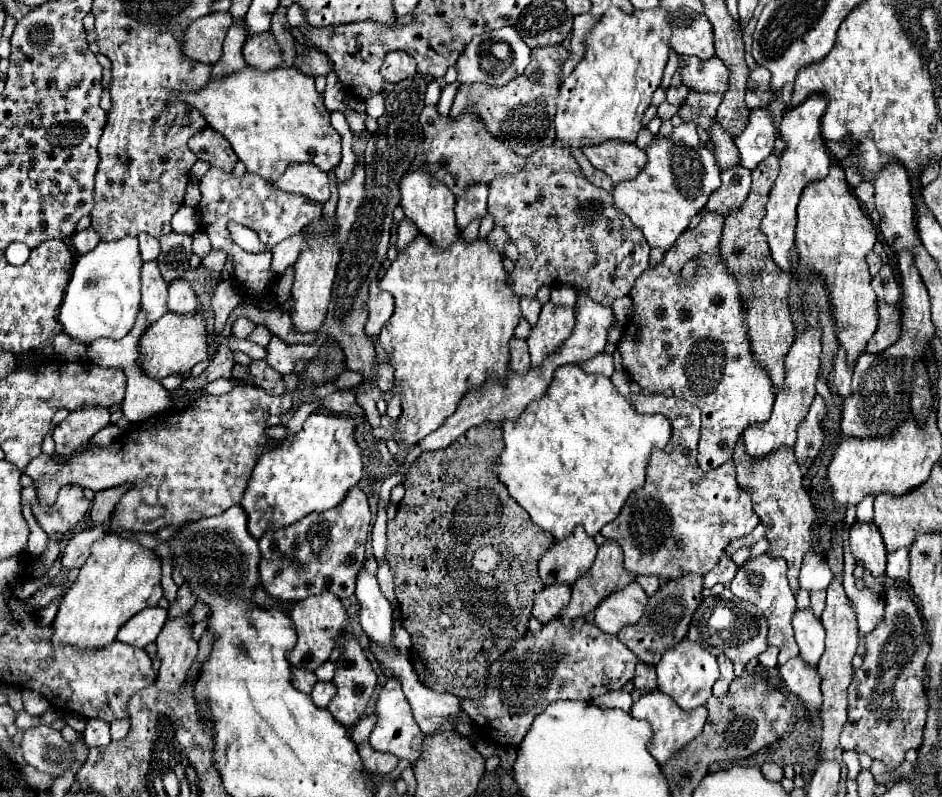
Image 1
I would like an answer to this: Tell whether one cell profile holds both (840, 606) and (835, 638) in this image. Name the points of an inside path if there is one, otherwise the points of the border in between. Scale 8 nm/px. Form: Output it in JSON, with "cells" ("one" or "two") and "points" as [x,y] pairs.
{"cells":"one","points":[[837,622]]}

